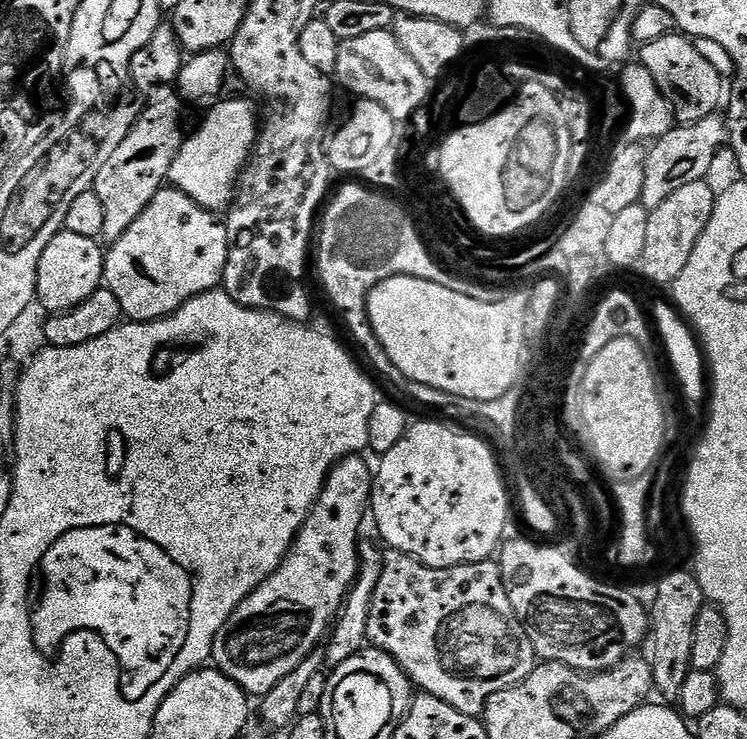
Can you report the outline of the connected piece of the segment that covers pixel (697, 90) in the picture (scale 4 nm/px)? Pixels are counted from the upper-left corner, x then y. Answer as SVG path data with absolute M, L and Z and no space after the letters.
M673 34L666 38L658 38L658 42L643 45L639 51L639 63L644 64L646 70L650 70L650 75L654 77L654 82L658 82L658 90L662 90L666 102L672 108L677 125L696 124L719 109L716 107L719 106L720 99L724 96L725 77L720 76L718 70L714 70L714 66L710 66L710 62L706 62L706 58L702 58L702 54L698 54L695 43L689 37L683 34Z

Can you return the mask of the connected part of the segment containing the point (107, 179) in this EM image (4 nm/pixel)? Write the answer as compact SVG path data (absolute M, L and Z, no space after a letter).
M172 84L153 87L148 93L148 105L139 109L136 123L126 131L125 140L111 155L110 162L94 173L94 191L102 202L106 217L103 239L115 242L130 230L130 226L165 187L174 158L184 145L186 131L180 125L185 101Z

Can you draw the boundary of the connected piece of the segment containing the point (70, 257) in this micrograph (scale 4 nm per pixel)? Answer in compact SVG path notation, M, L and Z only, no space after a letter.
M61 231L51 238L50 246L46 246L46 250L42 251L36 275L36 300L45 308L45 313L69 312L86 302L86 298L90 298L90 294L94 294L97 288L101 287L106 252L98 245L96 240L66 231Z

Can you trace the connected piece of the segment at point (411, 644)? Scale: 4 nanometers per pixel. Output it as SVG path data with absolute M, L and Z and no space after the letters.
M385 551L382 578L378 578L374 602L370 602L368 644L393 656L421 693L475 717L483 713L486 702L498 690L521 684L538 663L524 621L516 617L514 606L510 606L500 565L495 559L453 568L431 568L419 564L413 556Z

